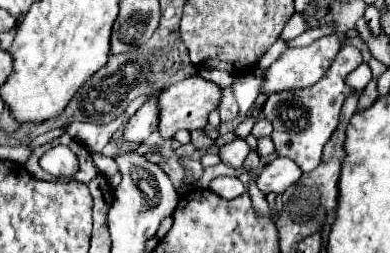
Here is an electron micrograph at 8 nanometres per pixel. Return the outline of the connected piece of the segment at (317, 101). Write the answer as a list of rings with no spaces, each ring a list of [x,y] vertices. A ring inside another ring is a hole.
[[[343,46],[339,54],[335,56],[331,68],[327,74],[313,86],[303,88],[301,92],[279,92],[273,94],[265,106],[263,106],[263,116],[273,124],[273,142],[275,142],[275,152],[279,156],[291,158],[301,172],[311,172],[317,168],[321,162],[321,152],[325,142],[331,138],[333,130],[337,128],[339,120],[339,110],[343,106],[343,100],[347,96],[349,88],[345,84],[345,76],[355,70],[361,64],[361,52],[355,46]]]

